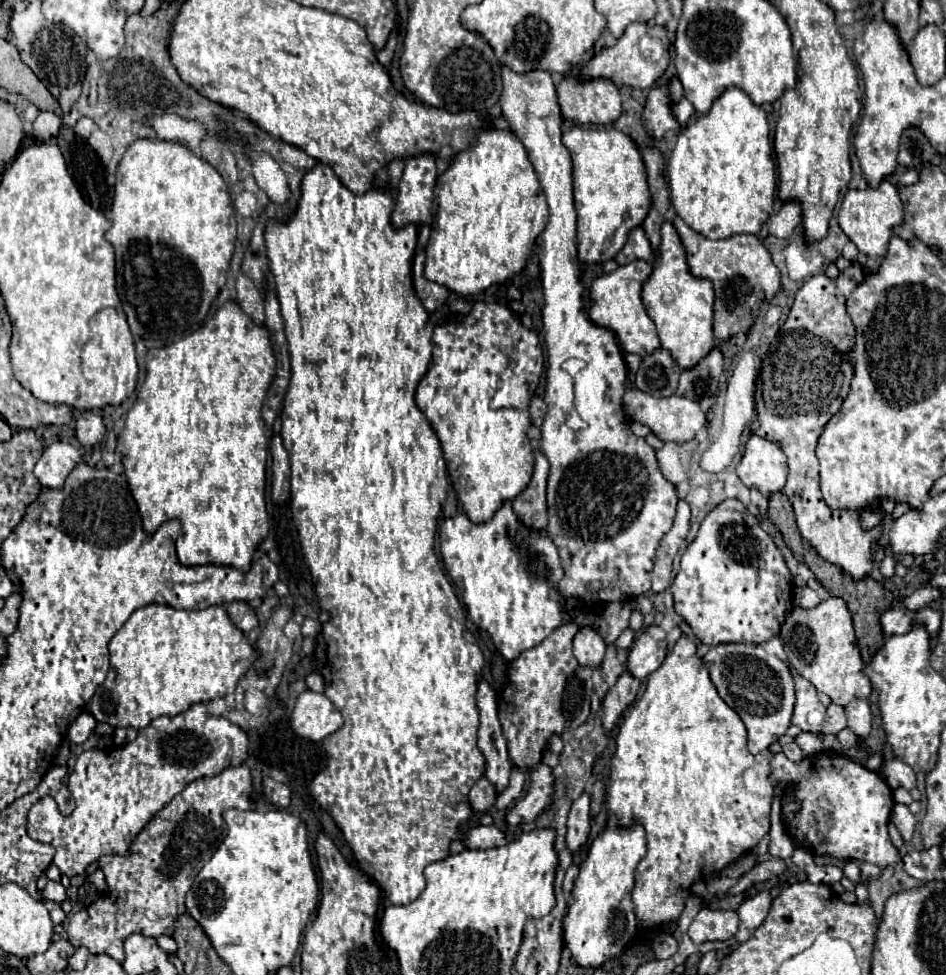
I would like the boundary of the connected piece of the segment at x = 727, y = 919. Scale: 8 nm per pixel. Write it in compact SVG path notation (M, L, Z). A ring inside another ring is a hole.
M706 905L694 917L688 935L694 943L704 941L724 941L736 935L738 915L736 911L710 911Z

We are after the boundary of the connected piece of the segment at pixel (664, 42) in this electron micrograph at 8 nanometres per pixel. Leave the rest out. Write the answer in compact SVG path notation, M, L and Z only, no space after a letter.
M632 23L626 27L624 35L616 41L616 45L606 47L598 57L592 57L586 65L582 65L580 75L584 79L604 77L612 83L628 85L634 89L652 89L658 79L664 75L670 63L670 37L664 27L650 27L648 23Z

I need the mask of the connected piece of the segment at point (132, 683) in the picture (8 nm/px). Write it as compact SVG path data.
M164 605L136 609L110 639L110 673L88 703L100 723L144 729L156 717L176 717L194 703L234 693L238 681L258 659L258 649L230 621L224 607L178 611Z

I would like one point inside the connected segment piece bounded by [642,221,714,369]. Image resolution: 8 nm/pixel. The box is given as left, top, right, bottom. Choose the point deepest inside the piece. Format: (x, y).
(680, 304)

